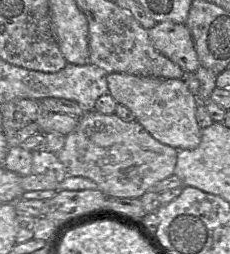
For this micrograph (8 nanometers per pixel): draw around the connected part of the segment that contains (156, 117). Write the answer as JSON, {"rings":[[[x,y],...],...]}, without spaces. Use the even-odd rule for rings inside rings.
{"rings":[[[108,73],[108,94],[127,107],[138,122],[158,142],[176,150],[193,150],[201,141],[196,121],[199,101],[182,79],[154,78],[126,73]]]}

